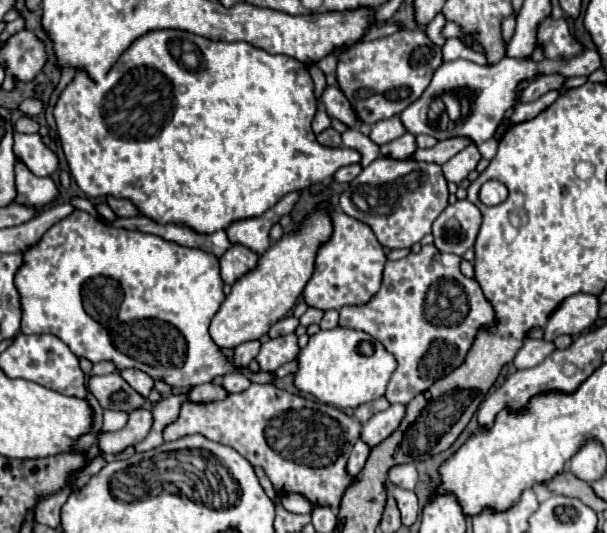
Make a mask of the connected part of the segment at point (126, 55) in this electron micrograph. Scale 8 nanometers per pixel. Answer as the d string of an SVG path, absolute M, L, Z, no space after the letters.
M151 30L139 36L115 62L115 66L107 72L101 82L95 82L87 76L85 70L79 70L75 78L63 88L59 100L53 108L53 118L57 122L57 134L61 140L61 148L67 156L71 174L77 186L87 196L115 196L129 198L143 216L159 222L159 224L185 224L201 234L211 234L215 230L227 228L235 220L255 218L275 206L285 194L295 190L305 190L313 184L325 184L333 178L333 174L349 164L361 162L359 152L349 148L325 148L315 140L311 130L311 120L317 112L317 98L313 94L313 80L305 64L289 56L271 56L263 48L257 48L249 42L225 42L211 40L205 36L197 36L185 30Z

